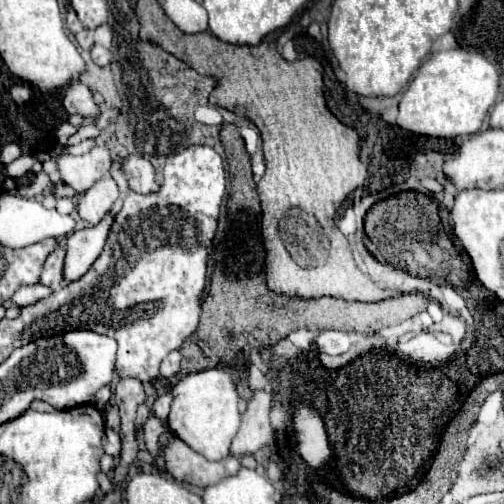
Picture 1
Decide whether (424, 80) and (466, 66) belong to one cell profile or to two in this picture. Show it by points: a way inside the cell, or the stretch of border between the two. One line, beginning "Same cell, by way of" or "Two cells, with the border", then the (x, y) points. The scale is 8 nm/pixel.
Same cell, by way of (460, 83)

